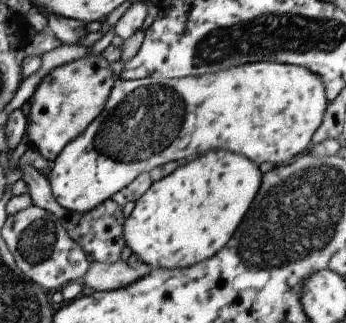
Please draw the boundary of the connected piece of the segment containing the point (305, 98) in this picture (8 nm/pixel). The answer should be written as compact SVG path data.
M271 62L238 65L215 73L182 78L160 78L158 80L144 81L126 80L117 77L111 91L106 97L106 102L101 113L99 113L77 137L74 137L63 149L60 149L57 157L51 162L47 180L54 200L63 207L63 209L82 214L93 209L106 199L110 199L114 193L117 193L128 183L131 183L140 173L149 173L154 167L165 165L165 163L169 163L169 161L183 161L183 159L189 161L189 159L195 159L197 155L201 155L201 153L205 153L205 151L211 151L211 149L227 149L227 151L233 151L233 153L237 153L237 155L247 157L247 159L253 161L255 165L261 165L261 163L273 163L273 165L275 165L275 163L287 164L291 157L294 159L300 153L307 151L306 147L309 145L311 136L323 117L327 102L324 96L324 85L314 73L311 73L308 69L301 66L290 66Z

